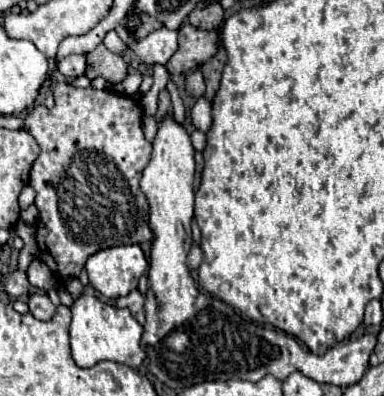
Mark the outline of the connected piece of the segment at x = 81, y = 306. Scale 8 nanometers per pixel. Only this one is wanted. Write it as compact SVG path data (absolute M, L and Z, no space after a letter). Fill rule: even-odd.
M85 293L73 303L71 311L71 353L79 367L89 369L99 361L115 361L121 365L139 367L145 361L145 347L141 347L143 327L133 319L129 309L115 307L111 301Z

